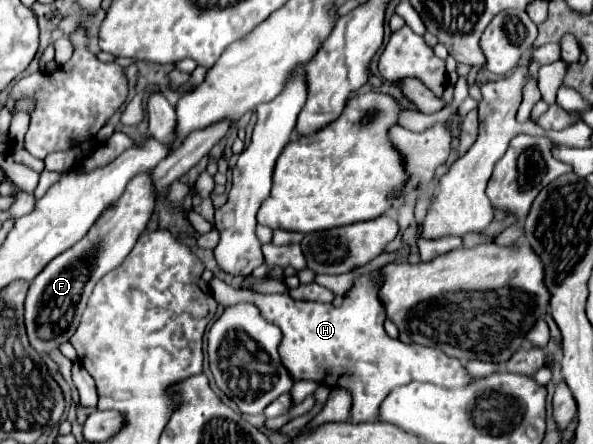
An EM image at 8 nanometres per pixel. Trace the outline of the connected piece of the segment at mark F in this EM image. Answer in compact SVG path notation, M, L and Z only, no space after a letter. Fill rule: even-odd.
M138 174L130 180L126 186L126 192L120 196L120 200L114 204L114 208L106 210L96 224L90 228L90 232L74 244L70 250L62 252L34 278L32 290L26 294L26 332L30 346L38 354L50 354L52 350L60 348L60 344L68 342L74 330L80 324L80 316L86 308L88 296L92 294L92 288L96 282L114 270L116 266L122 264L122 260L130 254L134 248L138 236L146 228L152 208L154 208L154 192L152 192L152 182L150 174ZM128 194L138 194L138 196L126 196Z

